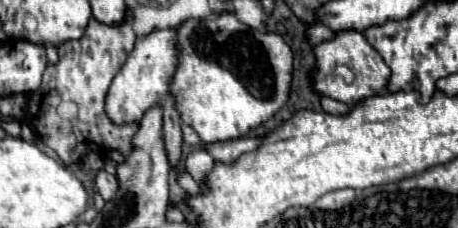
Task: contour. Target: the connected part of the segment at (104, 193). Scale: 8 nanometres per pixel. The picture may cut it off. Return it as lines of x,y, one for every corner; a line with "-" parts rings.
100,170
100,172
96,174
96,186
98,186
100,196
102,196
106,202
112,200
112,196
116,196
116,192
118,192
118,180
116,180
116,176
108,174
106,170

